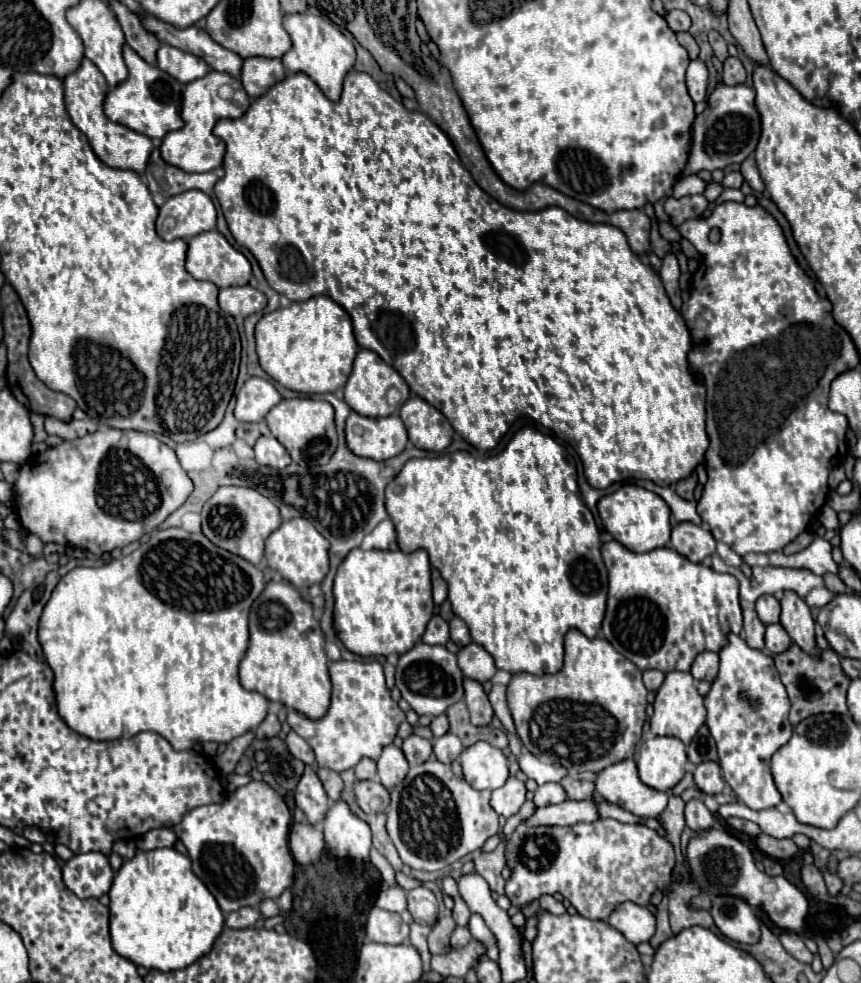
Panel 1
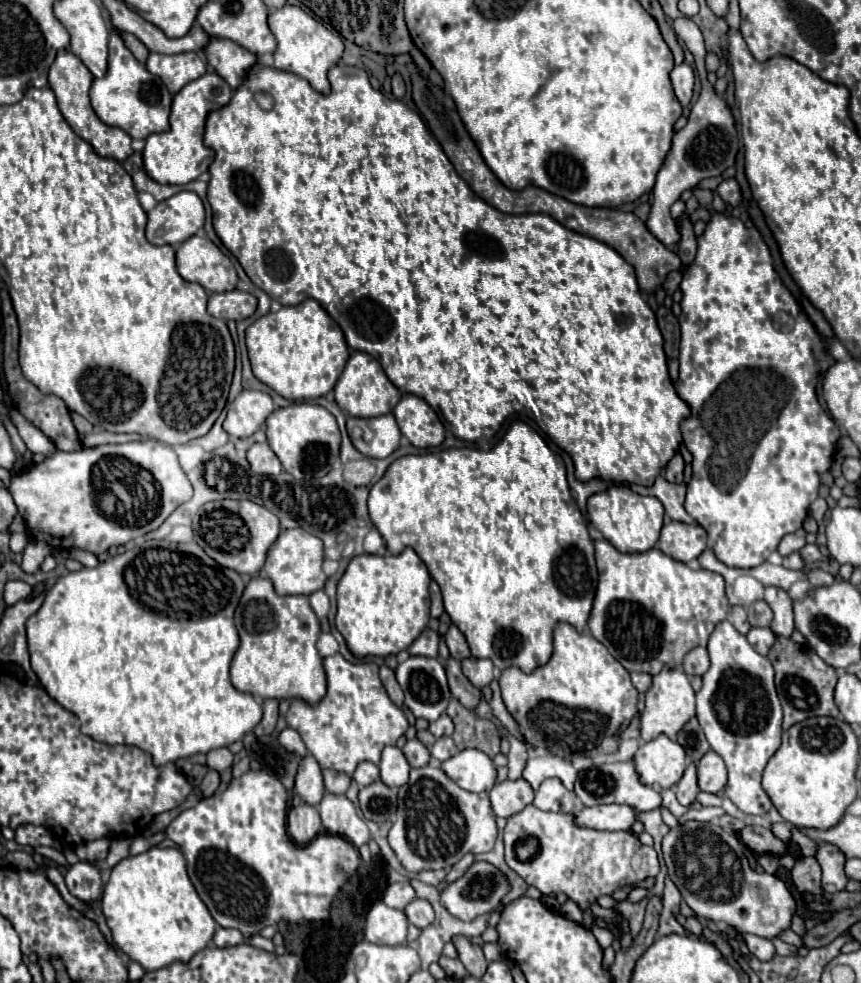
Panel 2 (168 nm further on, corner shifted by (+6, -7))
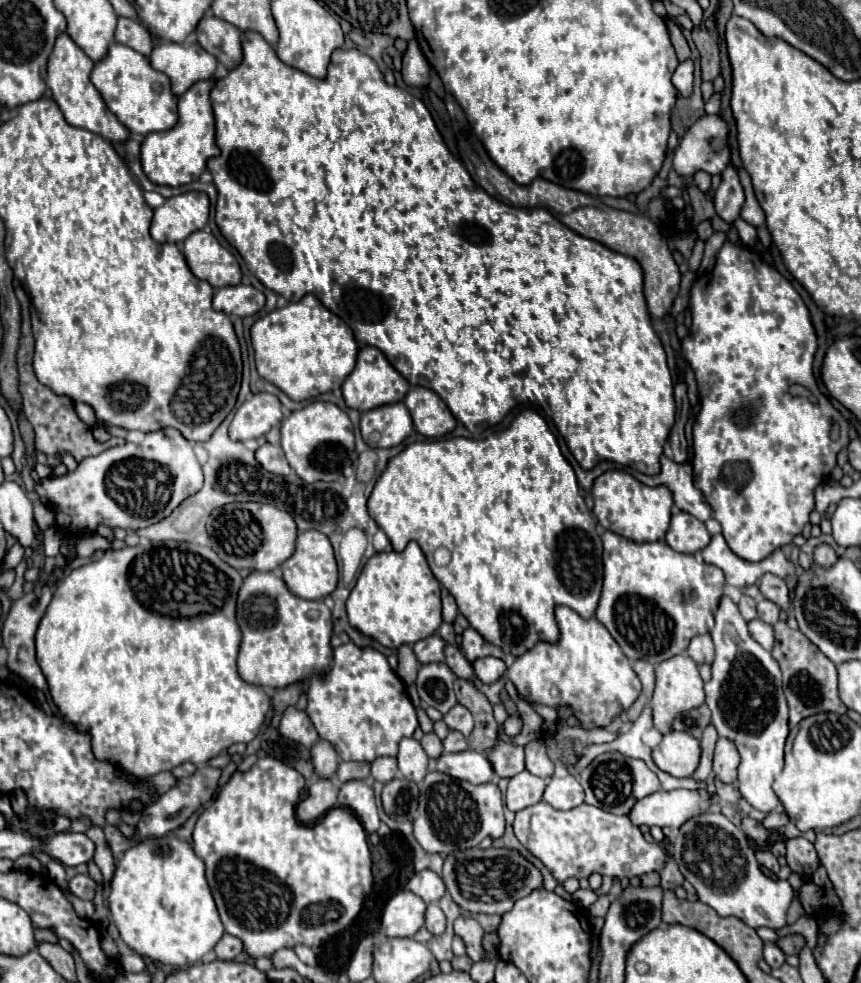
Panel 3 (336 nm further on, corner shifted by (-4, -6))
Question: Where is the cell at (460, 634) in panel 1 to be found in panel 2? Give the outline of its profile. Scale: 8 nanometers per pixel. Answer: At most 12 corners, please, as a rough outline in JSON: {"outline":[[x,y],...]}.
{"outline":[[450,625],[446,645],[454,659],[470,657],[468,643],[456,625]]}

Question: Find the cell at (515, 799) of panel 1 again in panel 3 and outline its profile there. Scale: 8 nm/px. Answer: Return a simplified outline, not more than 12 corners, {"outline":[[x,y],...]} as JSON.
{"outline":[[528,770],[510,778],[506,806],[518,812],[542,800],[544,778]]}

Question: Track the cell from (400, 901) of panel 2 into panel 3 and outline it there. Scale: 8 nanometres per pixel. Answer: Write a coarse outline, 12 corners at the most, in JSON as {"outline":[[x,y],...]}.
{"outline":[[422,870],[406,888],[426,904],[438,902],[446,892],[444,880]]}

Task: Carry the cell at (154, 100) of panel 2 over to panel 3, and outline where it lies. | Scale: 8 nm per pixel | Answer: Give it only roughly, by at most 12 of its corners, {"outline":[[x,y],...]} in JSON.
{"outline":[[110,44],[90,80],[110,112],[146,136],[178,120],[168,76]]}

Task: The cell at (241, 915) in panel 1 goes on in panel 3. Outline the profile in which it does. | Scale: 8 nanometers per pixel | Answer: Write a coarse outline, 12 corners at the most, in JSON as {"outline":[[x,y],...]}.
{"outline":[[224,934],[214,952],[220,960],[234,960],[242,952],[238,938]]}

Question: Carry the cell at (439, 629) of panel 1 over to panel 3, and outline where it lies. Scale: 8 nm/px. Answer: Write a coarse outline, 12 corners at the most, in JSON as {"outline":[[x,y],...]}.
{"outline":[[440,636],[418,640],[412,648],[420,664],[444,662]]}

